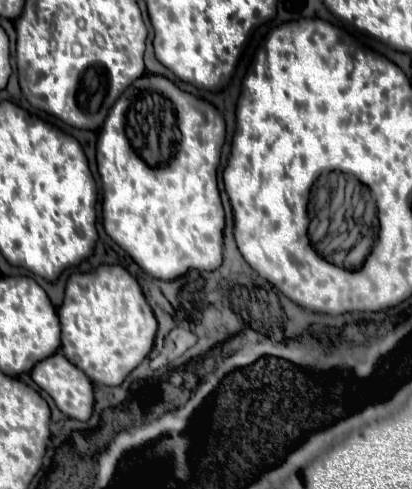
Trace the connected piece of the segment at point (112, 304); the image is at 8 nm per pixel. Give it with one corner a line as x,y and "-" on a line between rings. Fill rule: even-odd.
100,266
90,274
72,274
58,316
62,324
60,352
94,384
102,386
120,386
126,380
150,354
158,328
138,282
120,266

